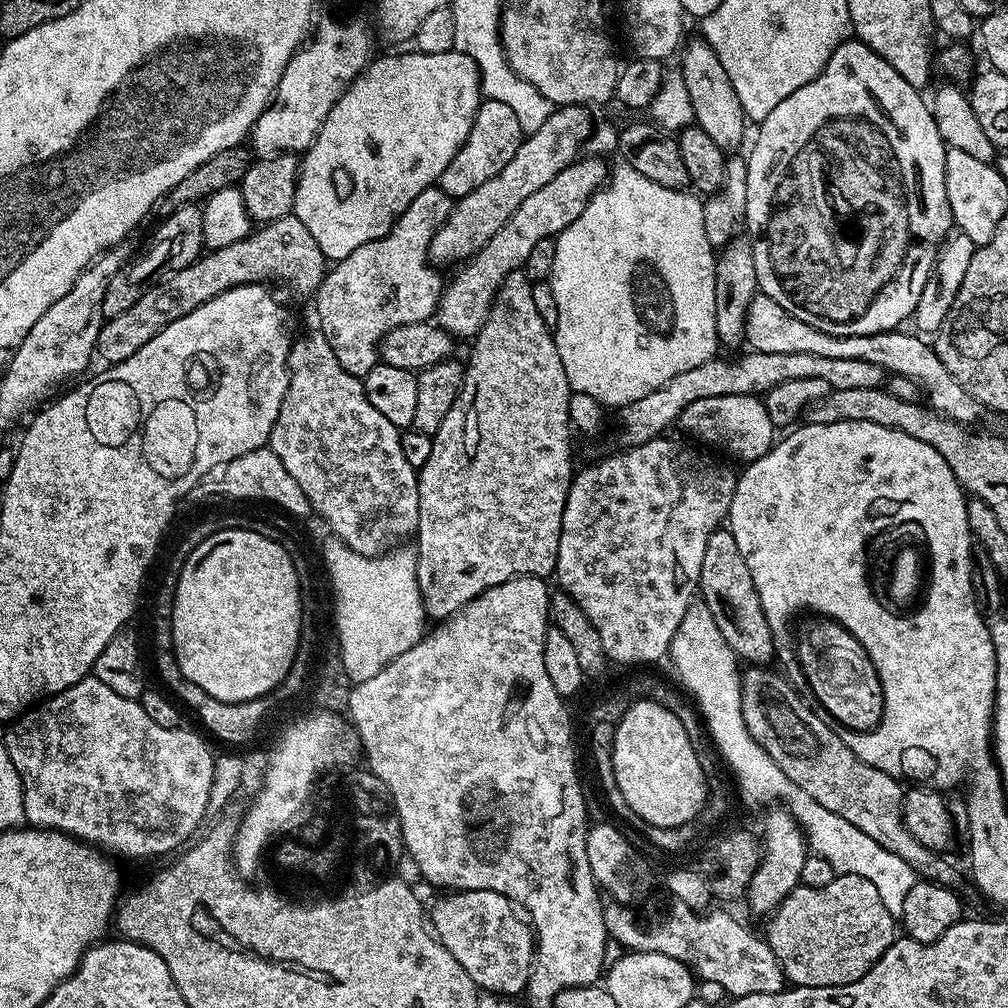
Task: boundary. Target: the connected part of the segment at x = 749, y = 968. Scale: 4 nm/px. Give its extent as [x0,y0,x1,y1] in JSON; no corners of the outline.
[604,902,786,998]

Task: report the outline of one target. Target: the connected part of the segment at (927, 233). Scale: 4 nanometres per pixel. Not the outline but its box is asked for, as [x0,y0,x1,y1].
[746,38,953,336]

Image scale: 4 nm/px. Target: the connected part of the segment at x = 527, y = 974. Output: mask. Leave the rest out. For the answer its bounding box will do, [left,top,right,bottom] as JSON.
[430,890,534,998]

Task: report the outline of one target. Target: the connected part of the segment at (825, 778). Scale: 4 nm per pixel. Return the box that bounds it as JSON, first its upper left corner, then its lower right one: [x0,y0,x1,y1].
[740,666,959,890]

